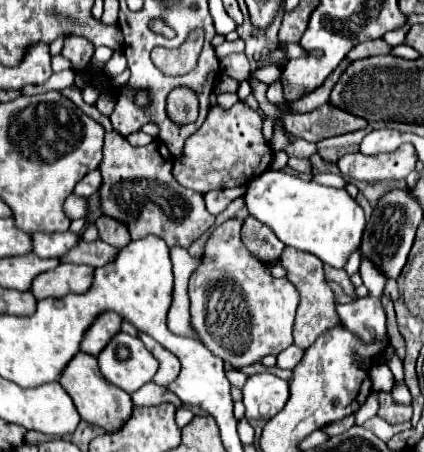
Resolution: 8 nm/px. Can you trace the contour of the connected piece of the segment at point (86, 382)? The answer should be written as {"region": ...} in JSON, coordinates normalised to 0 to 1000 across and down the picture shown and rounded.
{"region":[[[198,779],[179,783],[179,792],[170,792],[170,801],[160,801],[160,810],[151,814],[151,827],[142,827],[137,845],[160,867],[160,876],[175,885],[175,898],[179,898],[189,925],[222,938],[222,942],[241,942],[255,956],[274,956],[292,942],[292,934],[311,916],[316,894],[307,885],[307,872],[297,872],[278,854],[264,854],[264,845],[255,845],[236,827],[226,788],[212,788]]]}

